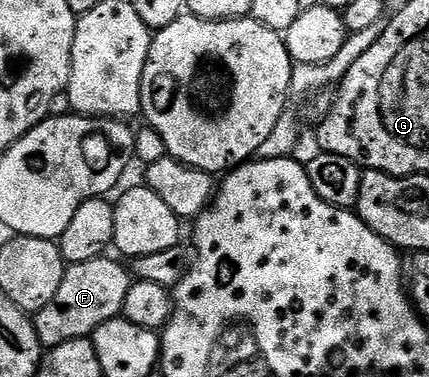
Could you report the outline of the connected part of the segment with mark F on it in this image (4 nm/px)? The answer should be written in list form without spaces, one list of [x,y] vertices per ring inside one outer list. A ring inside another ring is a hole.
[[[103,254],[92,262],[69,265],[64,274],[64,282],[60,282],[60,290],[56,290],[52,302],[48,302],[44,310],[33,313],[34,329],[43,349],[49,350],[64,342],[93,337],[95,330],[104,326],[104,322],[122,316],[124,298],[132,283],[132,273],[125,263],[117,264],[108,257]]]

